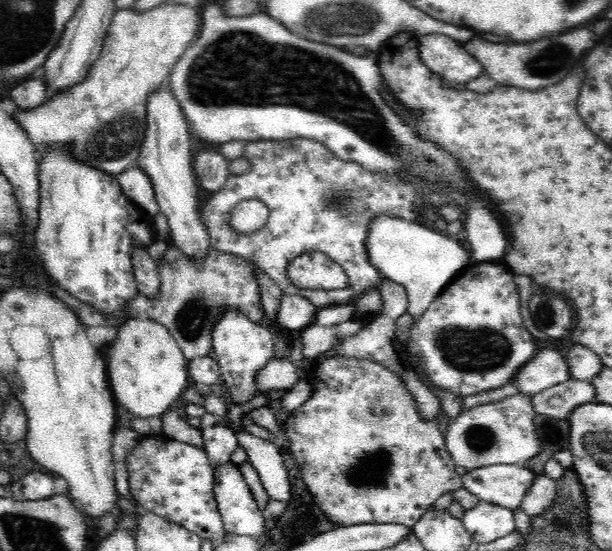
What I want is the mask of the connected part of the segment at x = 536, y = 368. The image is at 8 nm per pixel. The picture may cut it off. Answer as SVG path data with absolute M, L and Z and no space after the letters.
M539 350L512 379L519 393L532 398L535 393L572 379L567 359L557 350Z

